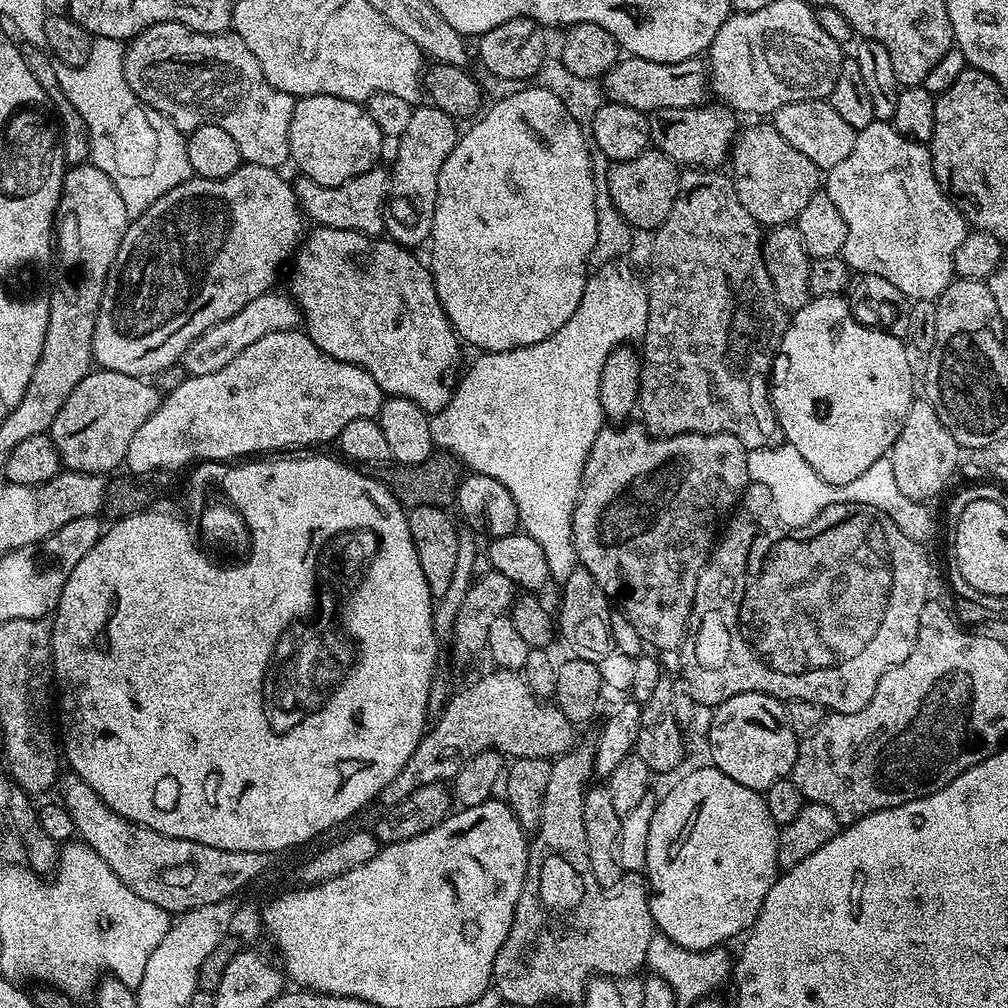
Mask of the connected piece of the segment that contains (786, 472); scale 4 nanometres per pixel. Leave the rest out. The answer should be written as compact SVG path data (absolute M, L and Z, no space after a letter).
M781 442L774 448L754 448L748 453L748 478L753 485L761 484L768 491L772 499L772 508L781 525L785 528L801 528L814 518L822 510L826 510L835 504L854 504L857 502L874 502L878 510L882 510L895 522L898 530L906 534L915 544L928 546L928 543L936 536L936 516L931 512L929 505L922 500L906 498L894 479L894 466L888 456L878 458L874 466L870 466L863 474L858 474L854 482L845 484L831 484L826 482L794 450L794 446L787 442Z

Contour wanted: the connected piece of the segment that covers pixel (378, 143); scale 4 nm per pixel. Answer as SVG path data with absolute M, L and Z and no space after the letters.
M301 96L296 100L294 106L294 114L290 114L290 160L294 165L300 167L298 170L300 176L308 176L314 182L318 182L322 186L342 186L342 182L350 182L354 178L358 178L362 174L366 174L372 168L377 167L381 163L380 151L386 144L386 137L382 134L382 130L378 126L378 122L374 122L374 118L369 114L367 107L363 103L355 100L343 100L342 98L334 98L333 96Z

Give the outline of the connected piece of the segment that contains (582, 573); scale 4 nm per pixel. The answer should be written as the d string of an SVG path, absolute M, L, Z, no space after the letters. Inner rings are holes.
M573 568L567 582L561 585L562 600L560 616L558 612L558 632L560 632L571 652L577 659L603 663L611 653L615 653L612 634L612 604L594 576L585 568Z

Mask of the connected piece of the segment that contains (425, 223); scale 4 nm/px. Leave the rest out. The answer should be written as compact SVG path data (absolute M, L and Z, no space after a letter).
M431 106L413 107L410 123L406 125L406 134L398 138L400 149L396 152L396 161L390 164L390 188L395 195L389 199L386 205L386 232L397 244L406 249L419 249L419 244L429 239L432 235L432 223L434 222L434 206L438 194L438 174L450 154L454 150L458 139L457 121L447 116L442 110Z

